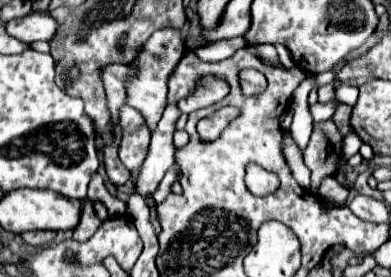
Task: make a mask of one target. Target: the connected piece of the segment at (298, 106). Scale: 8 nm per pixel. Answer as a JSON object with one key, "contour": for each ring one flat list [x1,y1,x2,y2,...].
{"contour":[[333,72,329,74,319,74,315,78,307,76,293,92,291,96,291,110,293,110,293,126,291,126,291,134,293,134,293,140,295,144,299,146,299,150,303,152,307,142,309,142,309,136,311,136,311,130,313,130,313,118,311,118,311,110,309,110,309,104,307,104,307,96,313,88,319,88,323,84,329,84,333,82]]}

